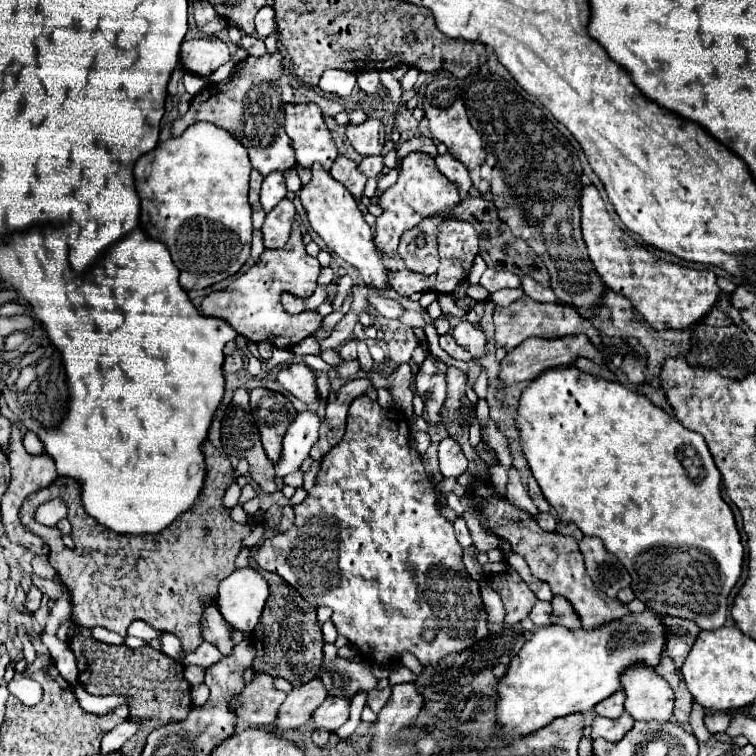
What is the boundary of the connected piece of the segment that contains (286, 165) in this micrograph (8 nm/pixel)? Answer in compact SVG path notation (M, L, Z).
M277 51L263 57L245 57L233 67L229 79L221 83L209 83L199 95L191 99L189 111L179 115L173 123L173 137L179 137L189 125L197 121L209 121L229 131L247 149L251 165L263 177L273 171L287 171L295 167L295 159L293 147L289 147L289 137L283 129L285 115L281 115L281 105L285 103L295 103L295 97L289 77L281 67L281 53Z

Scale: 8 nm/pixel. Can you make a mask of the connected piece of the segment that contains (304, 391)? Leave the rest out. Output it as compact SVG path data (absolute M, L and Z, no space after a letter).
M289 363L277 371L277 381L285 391L301 399L303 403L317 403L317 385L313 371L303 363Z

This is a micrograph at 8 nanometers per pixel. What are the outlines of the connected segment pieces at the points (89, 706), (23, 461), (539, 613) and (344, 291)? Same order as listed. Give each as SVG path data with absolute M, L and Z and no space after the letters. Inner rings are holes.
M77 685L73 689L79 705L85 709L85 711L91 711L91 713L105 713L105 711L111 711L111 707L115 705L121 705L121 703L127 703L125 697L117 697L117 695L109 695L109 697L95 697L95 695L89 695L81 685Z
M13 425L10 438L11 451L7 455L9 463L11 463L13 477L11 477L11 483L9 483L9 487L7 487L5 495L3 495L3 501L1 501L1 523L5 525L5 533L13 543L29 549L33 555L47 555L49 553L47 543L43 539L33 539L33 533L27 527L23 527L23 523L19 519L19 507L21 507L21 503L23 503L23 499L27 495L31 495L31 493L35 493L35 491L39 491L43 487L49 487L49 483L53 483L53 479L57 477L55 461L49 455L31 455L31 453L27 453L25 447L23 447L22 438L20 429Z
M537 601L535 607L529 613L529 619L537 625L537 627L545 627L549 625L549 615L551 615L551 603L547 601Z
M348 275L341 277L335 286L336 286L336 295L332 301L333 312L336 312L340 309L345 298L349 293L352 292L354 287L353 281Z

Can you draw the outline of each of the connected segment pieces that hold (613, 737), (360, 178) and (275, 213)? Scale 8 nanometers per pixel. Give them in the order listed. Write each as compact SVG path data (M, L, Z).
M625 711L619 719L607 719L607 717L597 717L593 721L593 733L591 733L591 739L595 737L603 737L603 739L609 739L609 741L619 741L625 731L629 731L629 727L633 727L635 719Z
M339 157L337 161L335 161L335 165L331 167L331 177L335 179L335 181L339 181L357 201L363 197L363 187L365 187L365 183L367 183L367 177L365 175L361 175L361 171L357 171L357 163L353 163L351 159L347 159L347 157Z
M283 199L271 213L267 213L265 223L261 227L265 249L279 249L287 243L293 219L295 219L295 207L293 201L289 199Z

